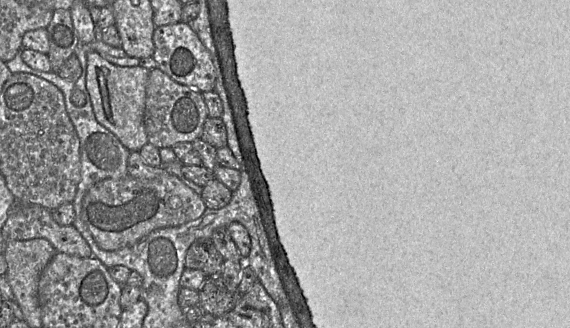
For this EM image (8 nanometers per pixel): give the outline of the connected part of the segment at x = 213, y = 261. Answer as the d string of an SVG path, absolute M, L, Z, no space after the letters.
M210 238L194 241L186 251L185 268L200 270L207 277L221 276L225 260Z

